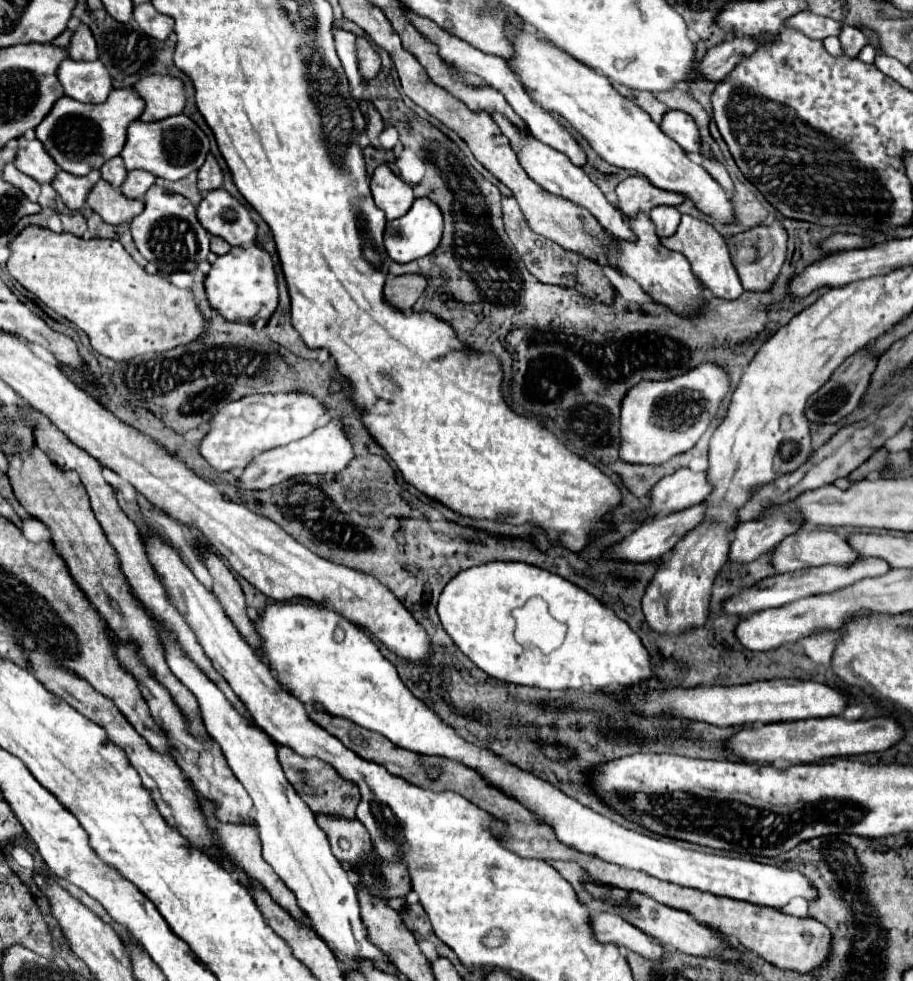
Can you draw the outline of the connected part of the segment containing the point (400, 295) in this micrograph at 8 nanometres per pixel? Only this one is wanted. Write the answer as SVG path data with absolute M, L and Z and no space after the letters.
M422 274L388 276L384 286L384 296L392 306L396 306L402 312L408 312L422 296L426 286L428 286L428 280Z

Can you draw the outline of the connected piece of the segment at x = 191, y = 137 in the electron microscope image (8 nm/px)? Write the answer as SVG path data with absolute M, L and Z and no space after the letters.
M176 114L158 122L132 122L128 126L126 144L120 156L128 172L146 170L152 172L156 178L180 180L186 178L190 172L200 170L208 150L210 146L206 134L186 114Z

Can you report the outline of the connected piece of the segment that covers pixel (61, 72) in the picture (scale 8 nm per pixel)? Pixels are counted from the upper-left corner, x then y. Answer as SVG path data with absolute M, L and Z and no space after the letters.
M70 58L62 60L56 70L58 82L64 88L64 96L86 104L100 104L108 98L112 90L110 74L100 60L94 62L74 62Z

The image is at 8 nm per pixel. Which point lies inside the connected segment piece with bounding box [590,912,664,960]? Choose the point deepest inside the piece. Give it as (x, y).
(609, 928)

